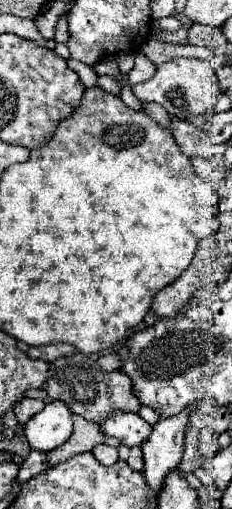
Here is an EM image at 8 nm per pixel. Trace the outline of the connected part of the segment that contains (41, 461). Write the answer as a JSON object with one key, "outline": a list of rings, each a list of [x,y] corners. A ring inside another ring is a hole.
{"outline":[[[31,450],[28,457],[24,460],[22,471],[19,472],[16,480],[18,482],[23,483],[40,473],[41,471],[48,468],[47,465],[47,452],[38,452],[36,450]]]}

